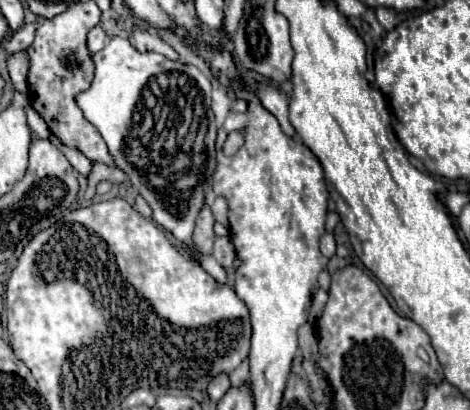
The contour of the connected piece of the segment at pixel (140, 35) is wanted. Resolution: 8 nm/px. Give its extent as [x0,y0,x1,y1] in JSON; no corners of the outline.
[131,26,179,60]

